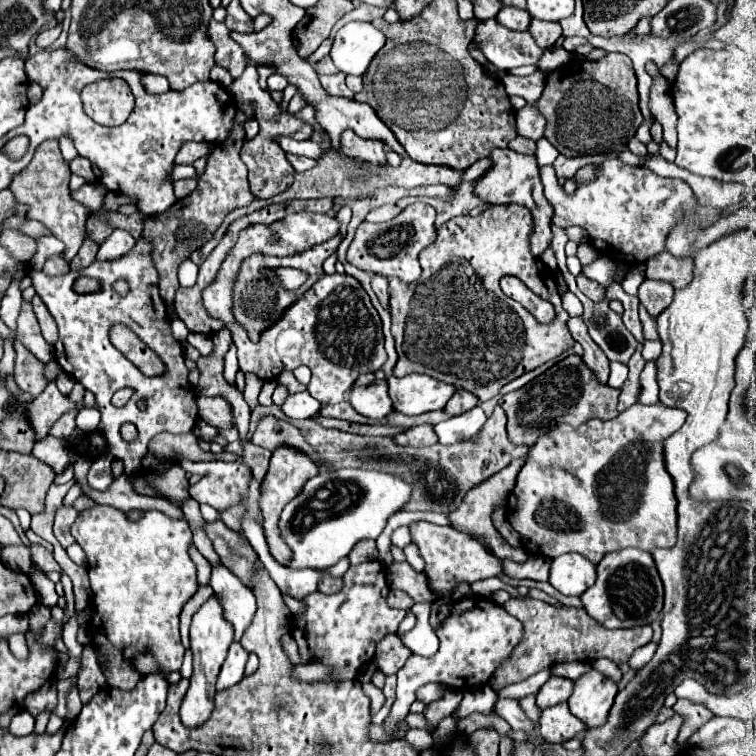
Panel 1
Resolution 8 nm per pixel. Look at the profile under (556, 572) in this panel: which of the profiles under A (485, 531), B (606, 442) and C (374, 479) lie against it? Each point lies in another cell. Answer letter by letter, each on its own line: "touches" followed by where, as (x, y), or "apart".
A: apart
B: touches (577, 553)
C: apart

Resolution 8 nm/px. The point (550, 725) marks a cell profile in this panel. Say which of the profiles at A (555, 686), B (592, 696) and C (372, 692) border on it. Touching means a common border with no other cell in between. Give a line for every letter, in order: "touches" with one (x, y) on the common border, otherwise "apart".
A: touches (554, 705)
B: touches (576, 715)
C: apart

